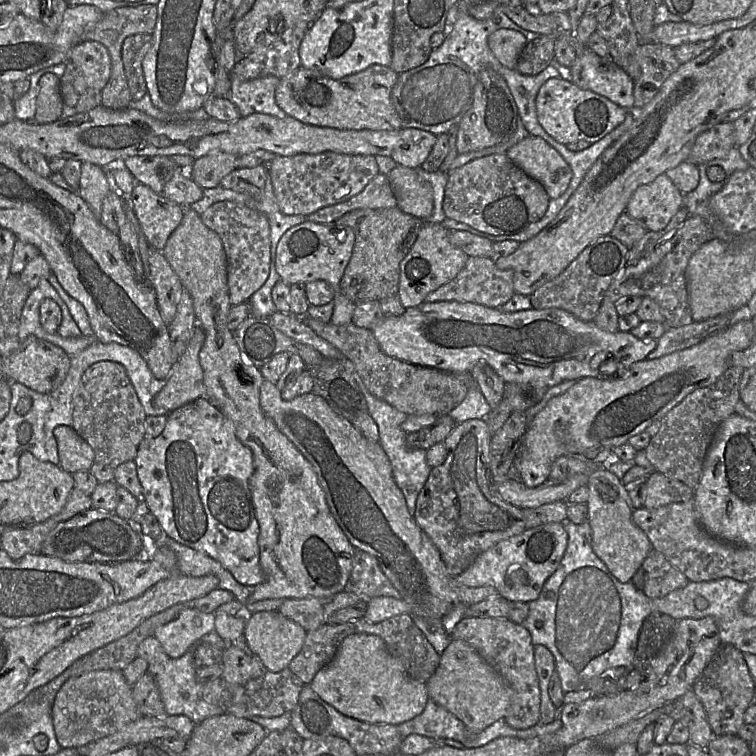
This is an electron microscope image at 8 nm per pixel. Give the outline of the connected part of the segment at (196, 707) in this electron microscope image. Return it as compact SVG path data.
M195 646L179 658L169 657L165 661L149 664L147 672L156 681L166 714L184 715L198 724L209 717L221 715L225 712L222 706L208 703L203 699L203 683L196 678L197 668L194 663L194 649Z

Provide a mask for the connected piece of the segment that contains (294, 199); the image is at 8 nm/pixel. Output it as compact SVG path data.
M337 152L275 156L268 165L277 203L286 215L310 215L360 193L379 174L374 156Z

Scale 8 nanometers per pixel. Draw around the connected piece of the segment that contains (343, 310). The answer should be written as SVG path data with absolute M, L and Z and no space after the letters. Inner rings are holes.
M304 222L284 233L276 250L276 270L281 280L293 285L318 280L328 282L334 290L334 312L330 323L336 326L352 323L355 304L340 291L341 279L351 259L355 234L350 227L333 224Z

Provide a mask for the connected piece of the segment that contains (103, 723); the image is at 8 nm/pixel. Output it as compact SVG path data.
M96 670L71 677L57 692L51 706L51 716L57 741L62 748L82 747L90 742L114 734L141 717L132 694L133 686L127 683L120 670Z

